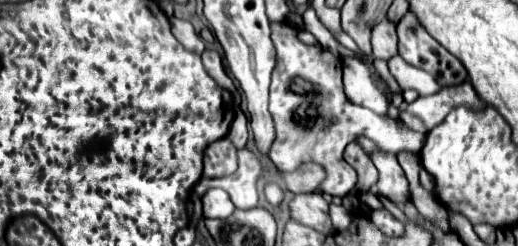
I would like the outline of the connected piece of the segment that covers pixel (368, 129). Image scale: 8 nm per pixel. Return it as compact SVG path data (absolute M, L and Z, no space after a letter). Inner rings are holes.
M286 21L272 23L272 41L278 57L270 85L270 113L276 127L270 159L280 173L290 173L304 163L318 163L326 169L322 193L346 197L356 185L356 171L342 157L348 143L358 137L368 137L378 145L378 149L418 153L426 137L408 129L400 121L380 117L370 109L352 105L342 89L342 59L332 55L328 49L302 43L298 33L300 31ZM296 91L302 91L302 95Z

